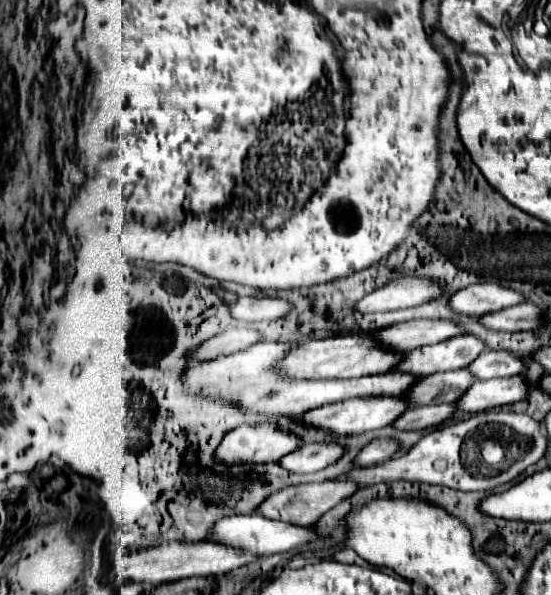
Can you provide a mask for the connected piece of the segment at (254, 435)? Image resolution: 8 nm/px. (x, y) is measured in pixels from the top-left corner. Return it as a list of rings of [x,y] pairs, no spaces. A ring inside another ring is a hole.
[[[259,421],[257,425],[241,425],[233,431],[229,431],[223,441],[219,443],[217,451],[215,451],[215,459],[217,463],[225,465],[225,467],[233,467],[233,465],[265,465],[265,463],[275,463],[279,461],[285,453],[295,451],[301,445],[299,437],[289,435],[287,431],[281,431],[275,423],[269,421]]]

